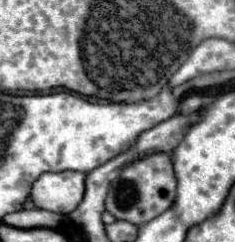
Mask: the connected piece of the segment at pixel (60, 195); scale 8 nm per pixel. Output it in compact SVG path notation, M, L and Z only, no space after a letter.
M61 171L61 173L43 173L31 189L33 203L39 209L55 211L69 215L83 201L85 193L85 173L79 171Z

